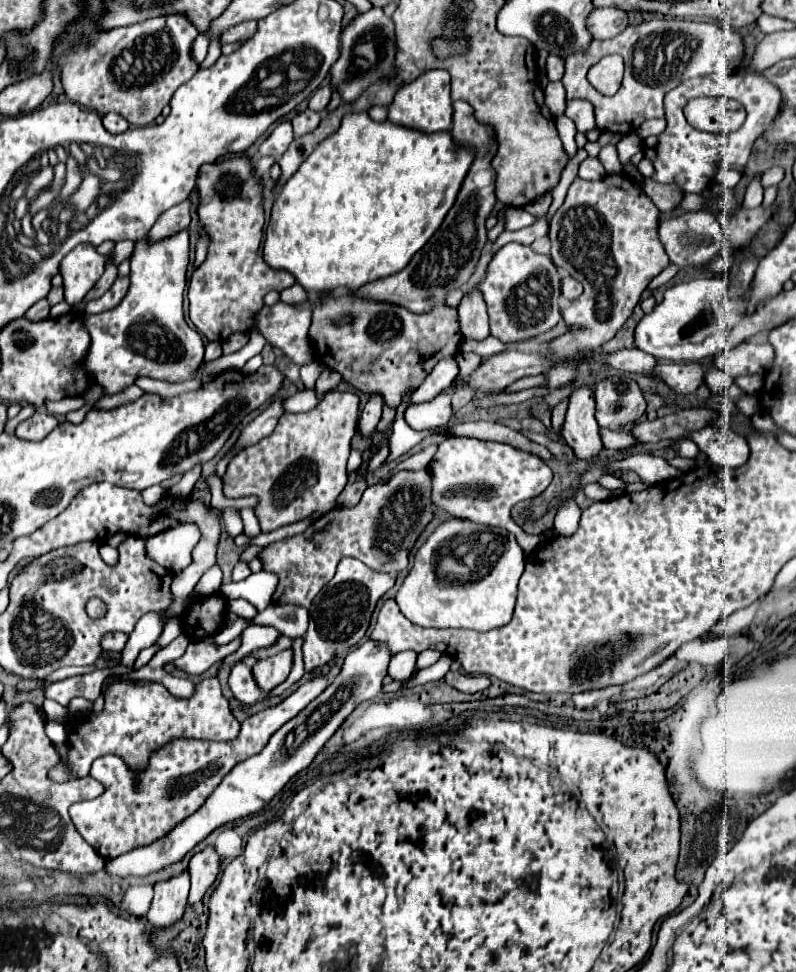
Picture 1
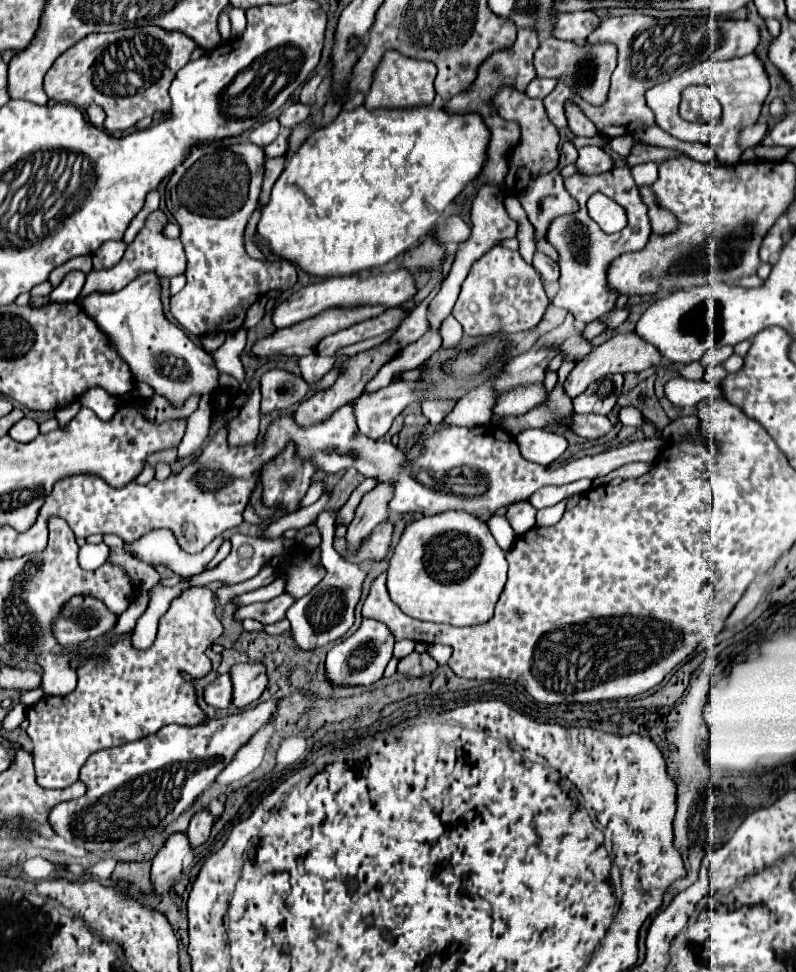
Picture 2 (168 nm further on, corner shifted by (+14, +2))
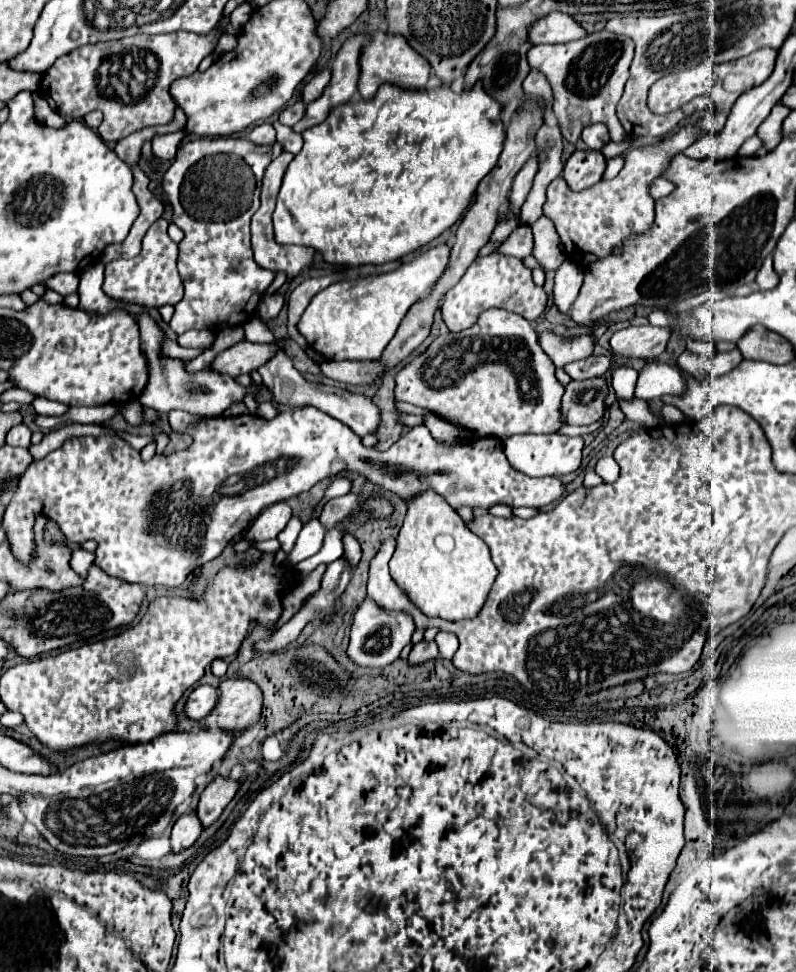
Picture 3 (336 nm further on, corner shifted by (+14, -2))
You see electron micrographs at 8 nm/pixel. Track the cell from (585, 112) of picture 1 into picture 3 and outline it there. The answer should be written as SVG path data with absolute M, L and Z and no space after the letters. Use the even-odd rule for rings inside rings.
M592 124L582 130L582 140L590 150L602 150L610 142L608 126L606 124Z

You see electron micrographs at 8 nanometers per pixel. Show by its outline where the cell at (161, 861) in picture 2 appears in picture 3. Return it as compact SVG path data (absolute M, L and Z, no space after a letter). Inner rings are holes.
M186 814L186 816L180 816L172 828L172 852L180 852L188 846L192 846L200 832L202 832L202 822L198 820L196 814Z

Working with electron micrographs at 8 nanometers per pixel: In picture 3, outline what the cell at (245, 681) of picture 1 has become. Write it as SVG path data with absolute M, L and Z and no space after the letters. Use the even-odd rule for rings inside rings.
M208 684L198 686L196 690L190 692L186 706L184 706L184 714L190 720L204 720L210 714L210 710L214 708L216 700L218 700L218 688L212 688Z

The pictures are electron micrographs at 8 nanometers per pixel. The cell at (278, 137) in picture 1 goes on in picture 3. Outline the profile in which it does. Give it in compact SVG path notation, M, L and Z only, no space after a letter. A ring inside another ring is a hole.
M264 122L264 124L254 126L254 130L248 134L248 138L254 144L274 144L276 142L276 130L270 122Z

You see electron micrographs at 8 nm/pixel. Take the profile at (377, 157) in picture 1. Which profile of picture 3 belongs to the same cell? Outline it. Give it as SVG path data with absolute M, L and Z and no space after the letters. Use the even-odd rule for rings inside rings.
M476 82L472 88L462 90L462 94L454 94L450 86L438 86L434 90L408 90L394 84L382 84L378 88L376 98L372 100L360 100L358 104L342 104L330 110L326 120L314 128L308 128L304 134L304 146L290 162L284 182L280 188L276 208L272 215L275 240L280 244L300 244L300 246L312 246L316 248L326 262L334 264L384 264L390 260L398 260L420 246L428 244L430 240L438 238L444 230L448 230L468 208L472 194L476 192L480 180L496 166L498 156L502 152L504 140L506 140L506 128L502 122L502 104L496 102L482 86L482 82Z

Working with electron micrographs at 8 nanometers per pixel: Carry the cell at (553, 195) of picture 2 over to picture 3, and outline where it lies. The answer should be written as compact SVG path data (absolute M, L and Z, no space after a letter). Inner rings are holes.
M542 216L532 224L532 232L534 232L534 258L540 260L544 270L556 270L566 260L556 228L550 224L550 220L546 220L546 216Z

